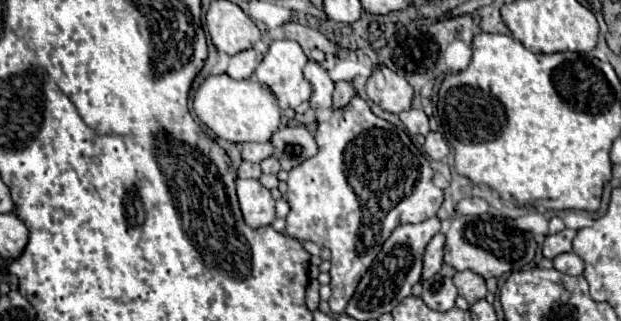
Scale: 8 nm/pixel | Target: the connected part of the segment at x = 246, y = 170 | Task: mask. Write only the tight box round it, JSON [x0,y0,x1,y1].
[237,162,261,180]

